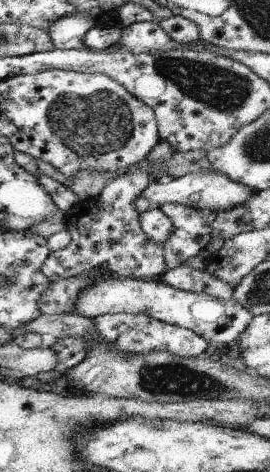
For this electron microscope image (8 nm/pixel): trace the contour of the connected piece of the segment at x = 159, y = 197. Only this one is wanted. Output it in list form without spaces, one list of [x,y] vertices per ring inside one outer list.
[[[198,172],[187,174],[183,178],[177,180],[168,180],[166,182],[152,181],[148,187],[140,194],[147,199],[154,208],[160,208],[165,203],[177,203],[183,206],[193,207],[195,210],[213,210],[213,212],[221,212],[221,210],[233,210],[235,206],[245,204],[254,191],[249,186],[231,180],[226,174],[217,172]]]

